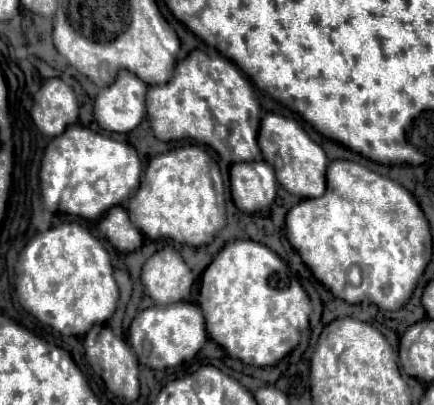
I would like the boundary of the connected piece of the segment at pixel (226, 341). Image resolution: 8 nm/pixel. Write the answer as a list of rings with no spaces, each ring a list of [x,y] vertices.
[[[252,239],[230,241],[220,249],[202,275],[198,305],[206,317],[208,335],[232,357],[254,367],[276,365],[284,355],[288,355],[300,343],[300,333],[308,327],[308,315],[312,311],[310,299],[298,277],[272,249]]]

